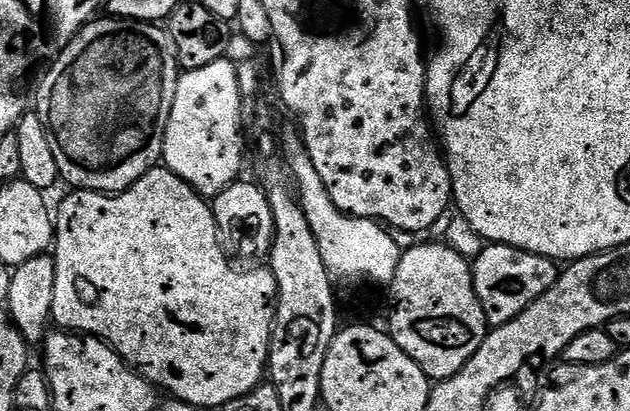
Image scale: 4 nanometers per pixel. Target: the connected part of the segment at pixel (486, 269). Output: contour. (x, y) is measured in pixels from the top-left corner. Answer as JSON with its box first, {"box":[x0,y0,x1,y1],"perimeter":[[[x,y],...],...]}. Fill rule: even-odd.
{"box":[472,243,558,326],"perimeter":[[[489,243],[480,249],[480,255],[472,264],[472,281],[478,294],[478,302],[482,302],[482,310],[486,314],[489,325],[495,326],[510,322],[522,310],[526,310],[546,290],[554,286],[558,275],[557,261],[548,260],[526,250],[511,248],[505,244]]]}

